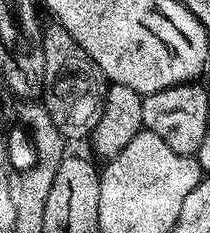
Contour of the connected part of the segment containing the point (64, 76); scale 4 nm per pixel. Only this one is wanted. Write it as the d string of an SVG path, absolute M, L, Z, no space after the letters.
M58 23L44 28L42 54L44 55L44 91L42 103L50 114L54 126L63 134L65 141L80 140L91 137L94 126L98 126L98 118L102 118L104 109L104 93L106 81L102 70L70 38L70 34Z

